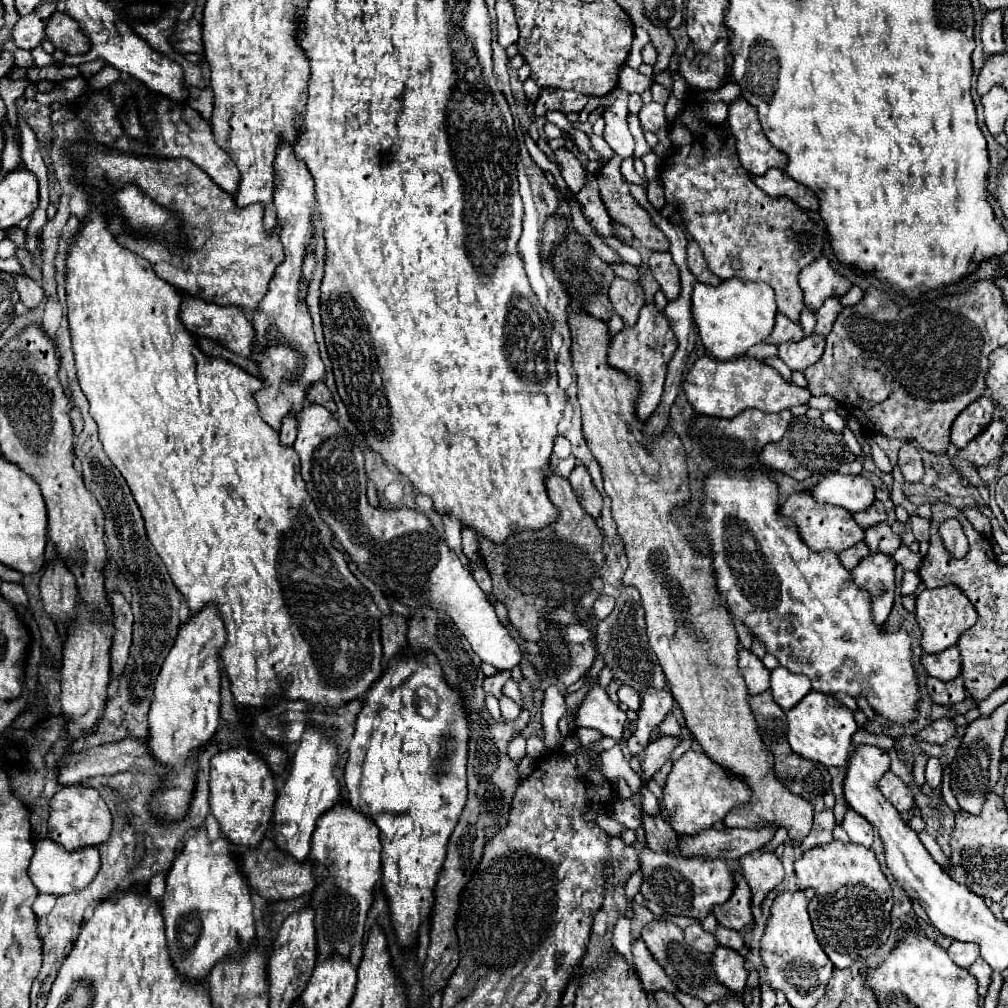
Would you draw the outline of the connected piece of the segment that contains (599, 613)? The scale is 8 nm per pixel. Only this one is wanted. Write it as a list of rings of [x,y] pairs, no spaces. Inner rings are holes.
[[[599,595],[599,599],[595,601],[595,607],[593,607],[593,615],[601,621],[601,619],[605,619],[613,611],[613,605],[615,605],[615,599],[613,597]]]

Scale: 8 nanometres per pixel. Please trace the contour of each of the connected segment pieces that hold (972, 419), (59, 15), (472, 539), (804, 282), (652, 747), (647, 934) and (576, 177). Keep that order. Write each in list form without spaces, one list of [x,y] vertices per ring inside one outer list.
[[[981,397],[977,401],[973,401],[953,423],[951,427],[951,443],[961,449],[965,447],[975,435],[979,435],[983,431],[983,427],[987,427],[987,423],[993,417],[993,401],[989,397]]]
[[[55,11],[55,15],[49,17],[45,25],[45,37],[53,43],[55,49],[63,49],[67,55],[81,55],[87,53],[91,47],[77,21],[63,11]]]
[[[463,527],[463,547],[461,547],[461,551],[463,551],[463,555],[467,559],[483,563],[481,551],[479,551],[479,537],[471,529],[467,529],[467,527]]]
[[[821,255],[819,259],[815,259],[813,265],[805,267],[801,271],[799,285],[805,295],[805,305],[809,305],[813,311],[817,311],[817,307],[821,307],[821,303],[829,295],[845,295],[853,283],[847,277],[839,275],[831,267],[829,259],[825,255]]]
[[[657,737],[653,743],[649,743],[649,747],[645,749],[643,755],[643,771],[647,777],[651,777],[655,771],[661,769],[661,765],[671,757],[671,753],[675,751],[675,747],[681,743],[681,737]]]
[[[651,921],[649,925],[643,927],[643,941],[649,949],[649,953],[653,955],[653,959],[665,969],[667,977],[683,991],[683,993],[689,993],[701,1001],[705,1001],[707,1005],[711,1003],[717,1003],[721,999],[729,999],[729,997],[737,997],[737,993],[733,993],[731,989],[727,989],[725,985],[721,985],[717,979],[715,979],[715,973],[711,971],[713,969],[713,963],[711,963],[711,955],[703,955],[703,957],[697,957],[699,953],[689,947],[683,939],[683,931],[673,925],[673,923],[665,923],[665,921]]]
[[[559,147],[555,151],[555,157],[557,157],[557,165],[559,165],[561,175],[567,181],[569,189],[573,193],[577,193],[585,185],[585,169],[581,167],[579,159],[571,151],[567,151],[565,147]]]

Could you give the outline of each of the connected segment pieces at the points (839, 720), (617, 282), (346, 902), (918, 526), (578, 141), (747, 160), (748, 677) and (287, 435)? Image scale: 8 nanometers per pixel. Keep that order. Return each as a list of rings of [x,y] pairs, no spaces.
[[[807,693],[791,711],[787,711],[787,741],[791,749],[811,761],[827,767],[843,767],[851,753],[851,737],[857,731],[853,711],[825,693]]]
[[[613,277],[613,283],[607,295],[609,295],[609,301],[613,303],[613,309],[621,315],[625,325],[637,321],[637,311],[645,305],[645,289],[641,279],[631,283],[623,277]]]
[[[347,801],[335,803],[335,807],[317,819],[309,859],[319,865],[317,877],[327,877],[321,887],[315,889],[311,899],[317,927],[317,961],[327,959],[333,951],[349,955],[351,947],[363,941],[365,917],[373,903],[373,891],[379,881],[379,853],[381,843],[375,821],[363,811],[355,811]]]
[[[913,515],[909,518],[909,526],[916,541],[928,541],[930,538],[930,520]]]
[[[573,127],[569,130],[569,133],[572,135],[574,143],[587,155],[589,160],[606,162],[605,160],[601,160],[599,155],[591,148],[590,139],[585,133]]]
[[[737,99],[729,105],[727,121],[737,139],[737,157],[751,175],[765,175],[771,167],[787,167],[787,155],[775,149],[763,135],[757,113],[745,99]]]
[[[741,649],[739,651],[739,673],[747,681],[749,695],[761,695],[763,691],[769,689],[769,669],[751,653]]]
[[[287,413],[285,415],[279,433],[281,433],[281,443],[291,445],[295,441],[295,437],[297,437],[297,413]]]

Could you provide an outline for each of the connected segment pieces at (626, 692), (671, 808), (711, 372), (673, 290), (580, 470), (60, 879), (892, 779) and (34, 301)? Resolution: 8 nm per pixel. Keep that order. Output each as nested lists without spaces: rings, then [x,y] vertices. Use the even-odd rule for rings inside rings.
[[[622,686],[617,692],[620,702],[625,702],[629,709],[638,712],[641,705],[641,698],[639,692],[635,691],[629,686]]]
[[[693,749],[683,753],[681,759],[673,763],[663,791],[663,807],[671,813],[671,827],[679,835],[697,835],[699,831],[711,829],[717,821],[723,821],[731,809],[747,805],[749,801],[751,789],[741,777],[709,759],[703,751]]]
[[[749,355],[733,361],[719,361],[711,357],[697,359],[683,381],[683,389],[697,413],[711,415],[711,417],[725,417],[725,419],[749,407],[755,407],[767,413],[777,413],[793,405],[807,405],[807,401],[811,399],[809,389],[797,387],[795,383],[783,379],[779,371],[775,371],[761,359],[755,359]]]
[[[653,253],[649,259],[649,267],[657,283],[661,285],[663,293],[667,295],[669,301],[679,297],[681,285],[679,285],[679,271],[671,259],[669,253]]]
[[[577,465],[573,469],[573,473],[569,475],[569,483],[573,487],[573,491],[577,493],[583,509],[591,515],[591,517],[599,517],[601,513],[601,505],[603,505],[603,497],[599,495],[599,491],[595,489],[587,469],[583,465]]]
[[[45,837],[35,843],[35,855],[29,865],[29,877],[33,885],[39,889],[39,893],[53,893],[53,895],[67,895],[73,891],[79,891],[97,875],[99,867],[99,849],[97,847],[81,847],[77,851],[67,851],[61,847],[61,843],[55,843],[53,839]]]
[[[887,771],[883,775],[883,779],[879,783],[879,791],[885,795],[885,799],[889,799],[897,807],[897,811],[907,811],[915,805],[913,791],[909,789],[909,785],[903,783],[903,779],[891,771]]]
[[[25,273],[21,275],[13,275],[15,283],[17,283],[17,293],[21,297],[21,303],[25,307],[37,307],[41,303],[43,297],[43,289],[39,283],[35,283],[31,277],[27,277]]]

